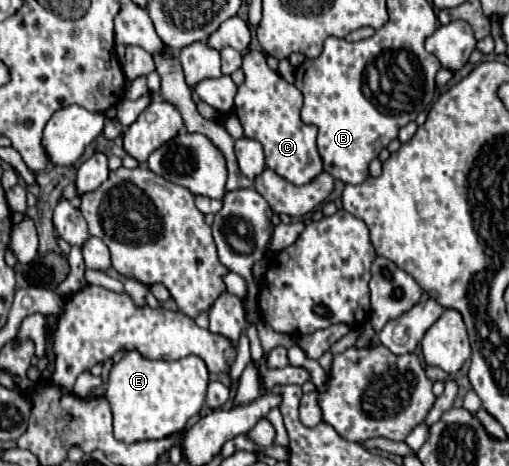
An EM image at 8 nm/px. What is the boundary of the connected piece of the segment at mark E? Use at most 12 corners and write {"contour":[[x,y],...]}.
{"contour":[[129,350],[105,392],[115,438],[179,432],[203,408],[199,356]]}

